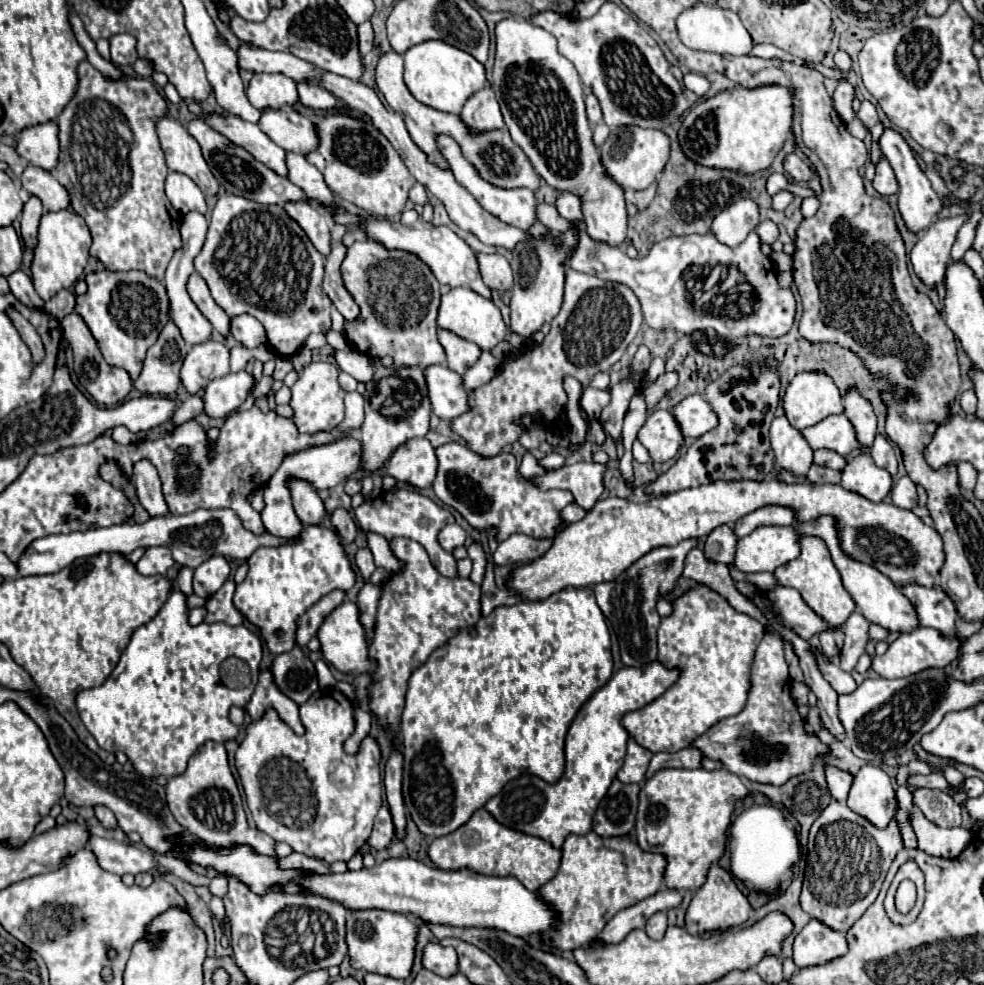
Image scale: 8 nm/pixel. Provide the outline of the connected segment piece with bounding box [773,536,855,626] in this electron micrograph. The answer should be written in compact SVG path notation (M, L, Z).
M801 536L799 546L801 546L799 558L787 562L785 566L781 566L781 568L777 568L773 572L777 582L783 584L783 586L791 586L791 588L799 590L805 604L817 616L821 616L827 624L831 624L831 626L845 624L849 614L855 610L855 602L853 602L851 594L845 590L845 586L841 582L841 576L839 576L839 570L835 568L825 542L821 538L817 538L817 536Z

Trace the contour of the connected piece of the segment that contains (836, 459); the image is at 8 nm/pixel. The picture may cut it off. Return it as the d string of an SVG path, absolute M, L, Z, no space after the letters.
M817 450L815 458L813 458L813 464L833 468L833 470L843 470L845 468L845 458L839 456L837 452L831 452L831 450Z

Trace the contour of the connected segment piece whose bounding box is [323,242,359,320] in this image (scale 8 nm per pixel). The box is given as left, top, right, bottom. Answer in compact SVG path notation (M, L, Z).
M333 242L329 256L325 258L325 274L323 274L323 292L335 304L335 308L343 314L345 320L353 320L359 314L359 306L353 302L349 292L343 288L339 266L345 258L347 246L343 242Z

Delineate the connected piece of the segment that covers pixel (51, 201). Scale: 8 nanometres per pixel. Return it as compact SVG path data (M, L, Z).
M27 166L21 174L21 184L29 194L37 196L47 210L57 212L71 206L71 194L67 188L63 188L63 184L59 184L59 180L43 168Z

